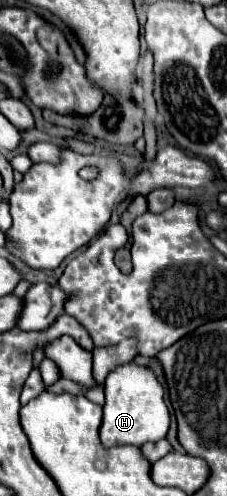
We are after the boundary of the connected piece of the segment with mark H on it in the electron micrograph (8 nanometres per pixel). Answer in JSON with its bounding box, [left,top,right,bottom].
[101,362,171,446]

